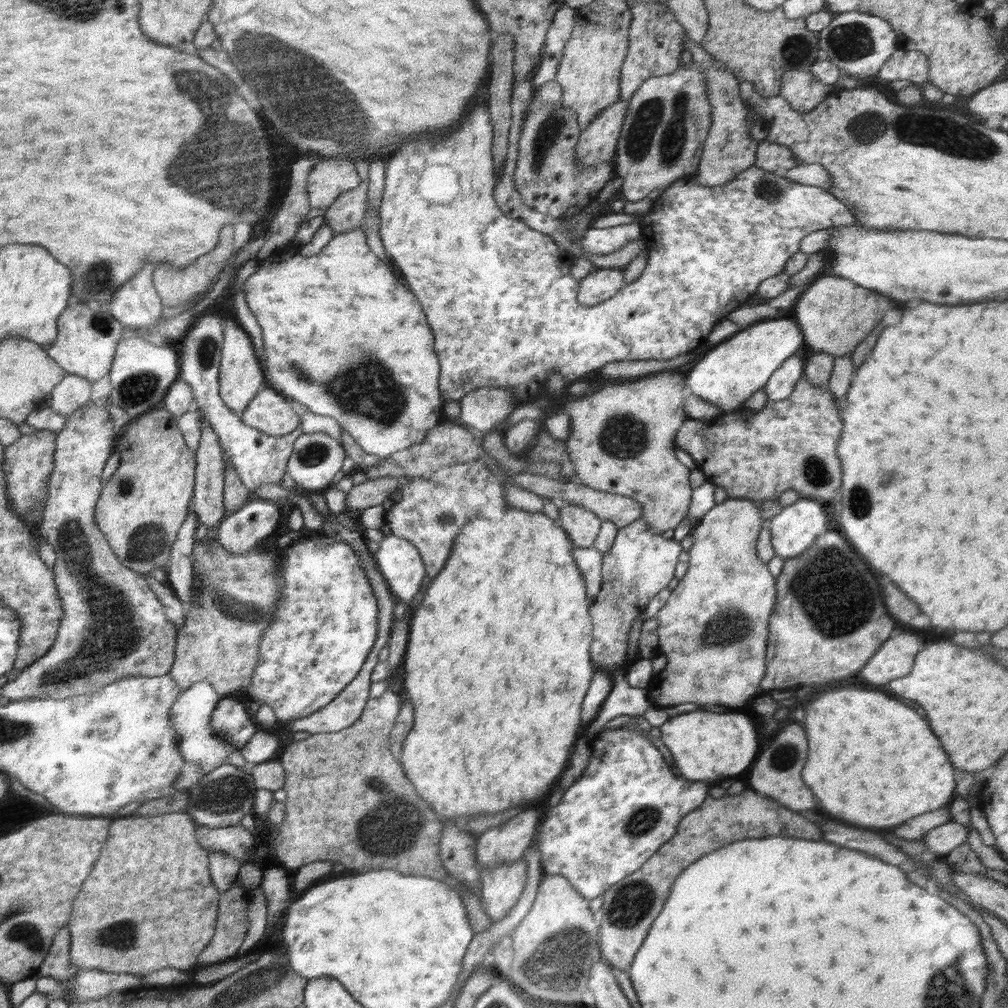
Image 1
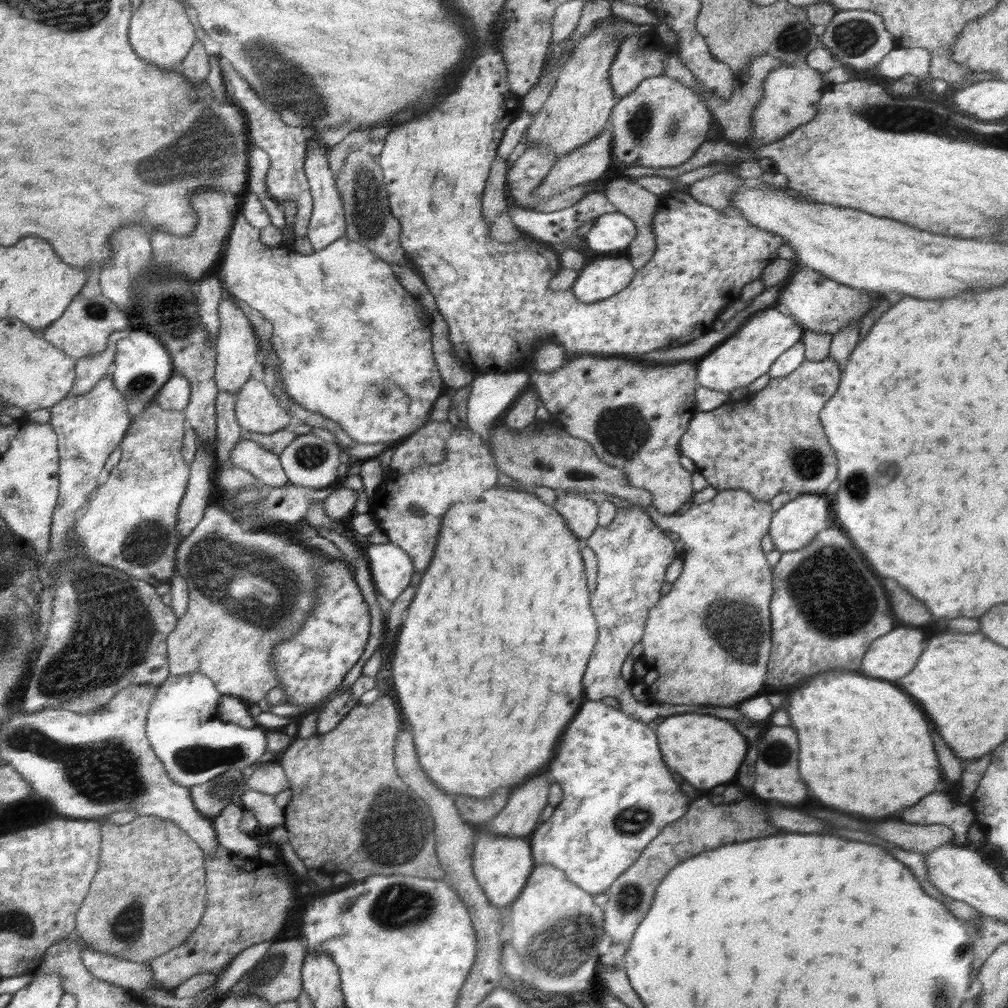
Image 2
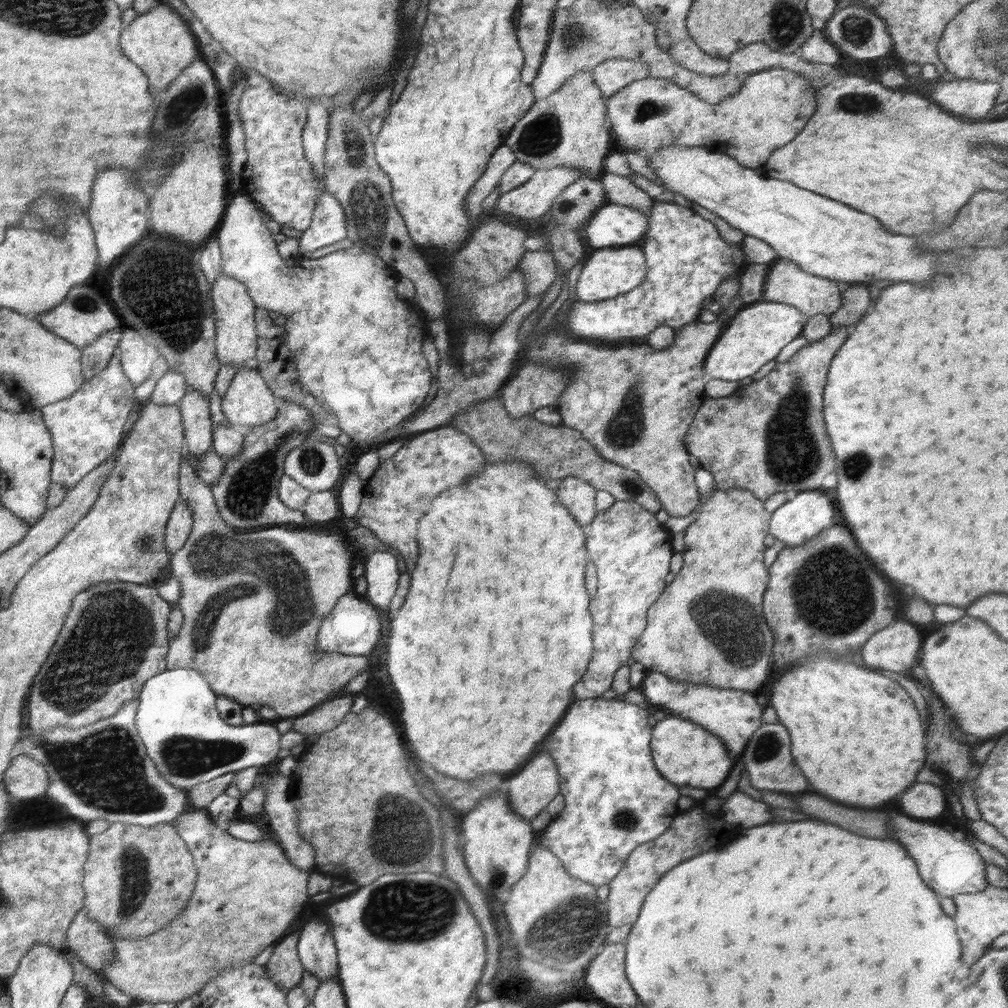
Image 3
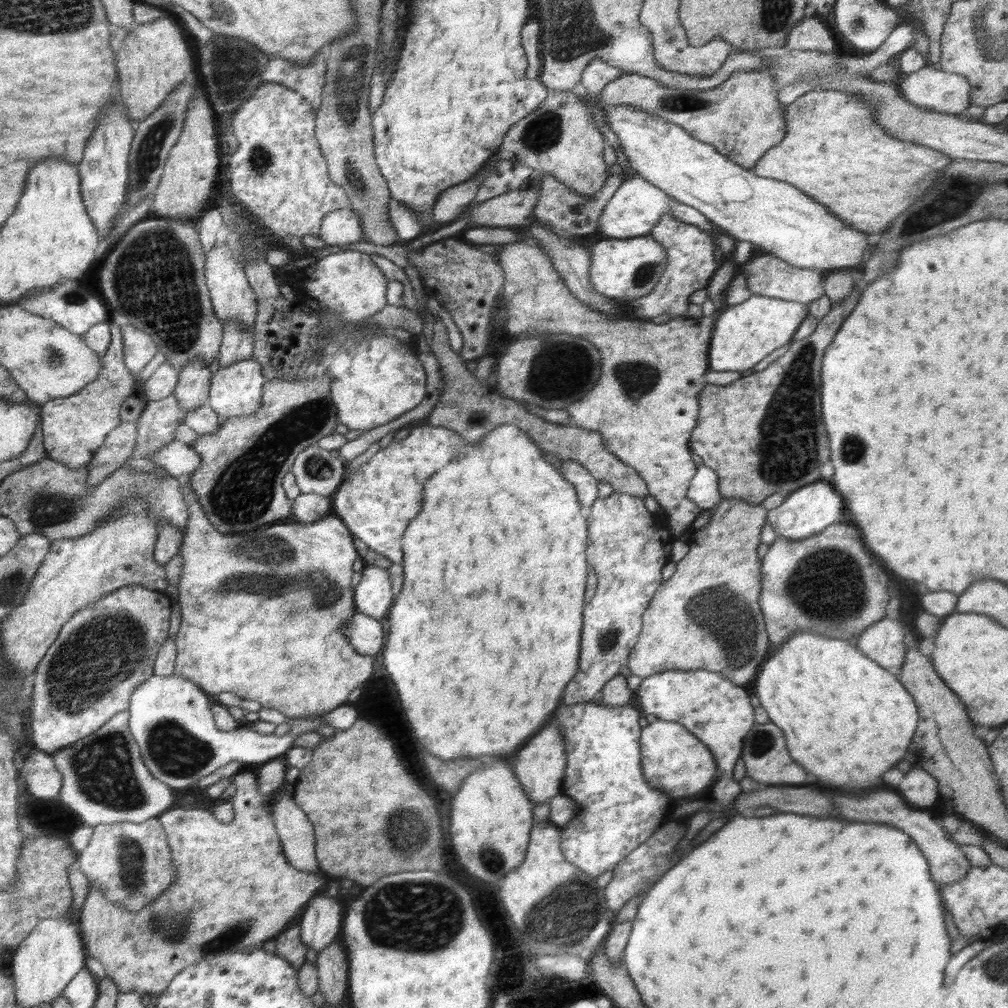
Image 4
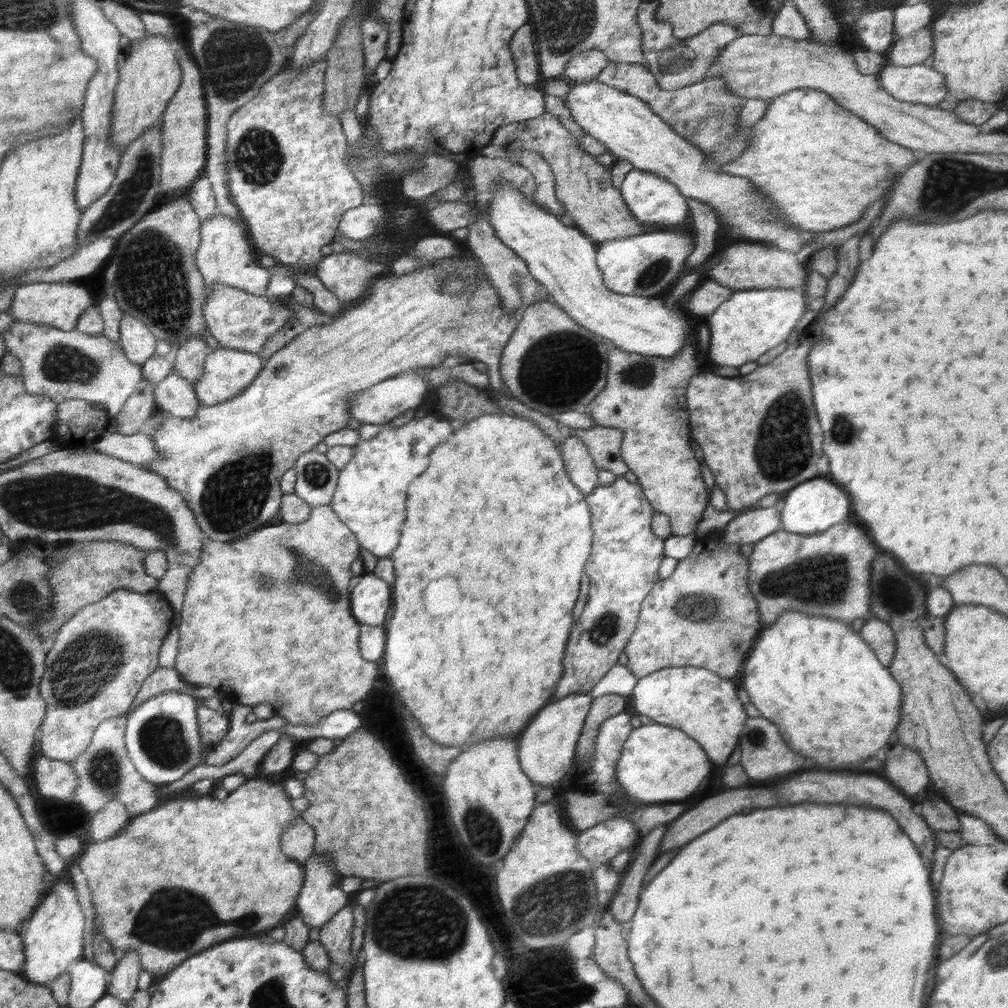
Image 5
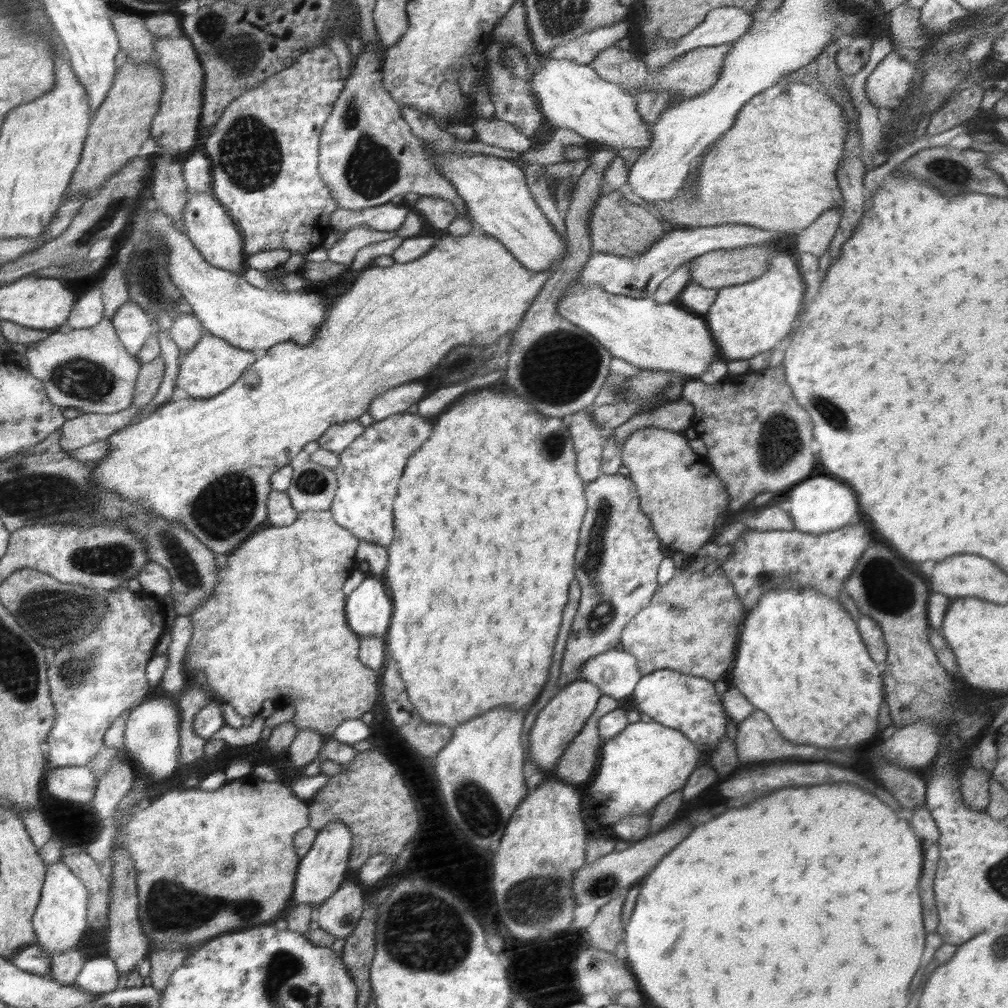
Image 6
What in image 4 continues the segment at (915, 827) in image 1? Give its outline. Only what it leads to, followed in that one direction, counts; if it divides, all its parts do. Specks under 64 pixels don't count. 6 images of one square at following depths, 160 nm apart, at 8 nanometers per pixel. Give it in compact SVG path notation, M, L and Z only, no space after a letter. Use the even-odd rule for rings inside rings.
M922 767L906 771L896 790L911 806L920 809L933 810L938 798L937 780Z

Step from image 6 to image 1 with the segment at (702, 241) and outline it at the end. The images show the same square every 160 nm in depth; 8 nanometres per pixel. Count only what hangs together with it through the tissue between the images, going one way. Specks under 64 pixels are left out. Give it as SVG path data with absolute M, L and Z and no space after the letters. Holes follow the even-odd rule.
M598 269L579 280L577 301L584 306L596 306L612 298L624 285L622 269Z

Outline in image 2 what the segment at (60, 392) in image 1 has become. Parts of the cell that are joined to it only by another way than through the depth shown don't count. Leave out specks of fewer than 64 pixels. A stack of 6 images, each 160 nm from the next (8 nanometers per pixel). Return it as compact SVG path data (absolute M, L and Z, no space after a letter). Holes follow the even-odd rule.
M125 329L110 334L106 348L102 352L79 359L76 364L77 378L68 395L84 394L94 388L102 377L110 375L117 353L117 342L126 338L130 333L128 329Z

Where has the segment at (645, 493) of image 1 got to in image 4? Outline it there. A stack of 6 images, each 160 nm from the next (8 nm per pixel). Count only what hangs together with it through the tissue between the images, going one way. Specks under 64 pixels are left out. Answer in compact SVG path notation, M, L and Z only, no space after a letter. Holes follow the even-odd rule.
M508 243L503 245L500 249L500 254L496 256L499 260L500 266L504 272L504 277L506 278L502 291L503 299L505 300L505 309L508 313L507 321L505 322L505 330L508 335L530 335L531 337L547 337L548 335L553 335L556 333L562 333L565 335L581 336L584 340L589 340L596 348L599 348L601 356L601 375L596 383L596 386L581 398L578 403L574 403L572 406L566 408L570 413L571 424L576 425L580 428L585 428L591 431L598 431L603 438L605 447L612 453L616 458L619 458L622 462L627 465L632 466L639 476L644 480L648 488L648 493L652 495L660 507L663 509L664 514L667 515L669 520L668 528L672 531L675 538L680 535L685 534L688 528L693 524L696 517L701 513L701 509L687 497L687 491L690 485L690 481L696 475L697 466L692 459L691 448L689 447L689 438L693 428L696 426L699 413L698 397L702 387L707 383L706 374L709 371L709 344L711 343L711 336L713 333L713 326L715 325L715 320L717 316L726 308L724 304L724 293L730 281L738 274L738 265L733 261L727 260L723 262L719 269L713 274L711 281L708 286L706 286L707 294L713 300L715 311L712 316L704 316L700 318L673 318L672 320L666 321L665 323L653 323L650 321L640 321L630 318L620 318L620 316L604 315L601 312L596 312L595 310L590 310L583 302L580 302L577 298L572 296L572 293L567 290L566 285L562 282L559 274L556 273L556 269L552 266L550 259L546 256L541 249L537 246L527 245L526 243Z

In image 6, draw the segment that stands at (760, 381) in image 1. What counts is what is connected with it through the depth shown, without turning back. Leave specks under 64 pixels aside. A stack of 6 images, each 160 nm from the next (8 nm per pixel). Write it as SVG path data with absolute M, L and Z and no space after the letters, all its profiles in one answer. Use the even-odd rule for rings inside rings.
M778 252L769 258L767 266L768 270L754 280L719 288L716 300L703 316L726 362L750 359L774 348L788 336L804 306L805 277L799 272L797 258Z

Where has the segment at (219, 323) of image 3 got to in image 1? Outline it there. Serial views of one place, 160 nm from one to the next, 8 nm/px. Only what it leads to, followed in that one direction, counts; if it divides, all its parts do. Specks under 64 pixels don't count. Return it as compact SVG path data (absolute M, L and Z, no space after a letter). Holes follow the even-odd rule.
M230 317L226 319L226 330L223 332L222 366L219 368L219 393L228 408L241 414L247 404L259 394L260 384L264 382L262 368L254 356L248 334Z

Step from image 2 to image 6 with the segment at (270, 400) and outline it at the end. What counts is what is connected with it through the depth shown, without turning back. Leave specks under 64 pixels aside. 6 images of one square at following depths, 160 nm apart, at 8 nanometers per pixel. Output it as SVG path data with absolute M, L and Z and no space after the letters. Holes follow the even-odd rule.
M208 332L203 334L192 350L181 354L176 386L186 391L191 399L207 399L234 386L244 371L256 360L256 355L248 349L238 348L220 337Z

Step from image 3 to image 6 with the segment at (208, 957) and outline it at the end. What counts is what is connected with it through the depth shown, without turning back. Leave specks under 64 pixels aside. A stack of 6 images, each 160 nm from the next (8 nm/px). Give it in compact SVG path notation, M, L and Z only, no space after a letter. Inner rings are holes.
M242 777L241 779L231 780L226 782L217 790L203 790L200 788L191 788L184 790L172 790L162 794L160 798L152 799L151 802L146 803L130 817L129 822L123 830L121 836L114 839L112 844L111 854L98 864L101 872L105 873L108 880L111 882L111 872L113 869L113 850L122 847L128 851L131 856L131 861L135 862L135 869L137 872L137 893L139 898L139 921L141 922L141 929L147 936L150 944L150 949L156 949L158 946L166 946L167 944L174 943L176 947L188 947L192 950L198 949L200 944L208 942L208 938L224 934L226 930L246 930L254 928L254 926L266 925L270 922L278 912L282 912L292 896L294 890L294 878L298 878L296 868L299 868L298 852L294 845L295 835L298 834L303 828L309 826L308 806L298 800L295 794L292 794L286 786L280 786L280 782L266 782L260 778L255 777Z

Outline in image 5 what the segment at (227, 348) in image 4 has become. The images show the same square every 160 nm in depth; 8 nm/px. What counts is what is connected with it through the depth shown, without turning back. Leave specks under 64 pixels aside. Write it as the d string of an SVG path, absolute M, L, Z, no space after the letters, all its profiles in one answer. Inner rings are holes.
M224 283L206 284L206 287L207 299L203 302L203 315L210 334L222 347L257 354L263 350L269 338L275 336L295 316L294 309L269 300L266 294L256 296Z

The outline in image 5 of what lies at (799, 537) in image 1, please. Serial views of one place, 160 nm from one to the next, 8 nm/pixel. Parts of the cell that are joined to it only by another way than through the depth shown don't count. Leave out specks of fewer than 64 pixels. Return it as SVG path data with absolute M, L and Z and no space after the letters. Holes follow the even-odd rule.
M810 480L792 488L786 498L784 507L780 508L780 526L782 531L796 533L797 535L811 535L821 533L846 520L850 514L851 498L832 480Z

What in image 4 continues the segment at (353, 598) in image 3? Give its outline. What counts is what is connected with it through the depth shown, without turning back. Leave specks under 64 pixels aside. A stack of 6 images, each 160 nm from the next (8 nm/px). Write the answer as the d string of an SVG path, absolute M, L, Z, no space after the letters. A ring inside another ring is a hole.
M354 612L352 619L342 625L343 633L357 653L364 656L373 656L384 647L384 634L380 620L362 613Z

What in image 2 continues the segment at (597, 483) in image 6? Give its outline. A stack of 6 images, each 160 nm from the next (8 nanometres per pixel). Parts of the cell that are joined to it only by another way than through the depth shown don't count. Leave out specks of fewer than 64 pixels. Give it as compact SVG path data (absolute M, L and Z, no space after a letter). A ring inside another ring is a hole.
M620 510L607 525L598 525L590 538L584 541L584 545L590 548L597 558L597 585L590 595L590 606L598 620L598 640L582 679L584 697L588 701L601 701L606 697L614 697L619 702L619 709L622 712L646 724L652 722L657 716L669 717L690 712L690 704L636 701L631 693L632 683L626 682L621 677L624 661L630 657L630 650L641 642L649 612L660 600L660 588L666 582L665 574L668 565L676 559L676 546L669 537L669 533L660 529L646 512Z

